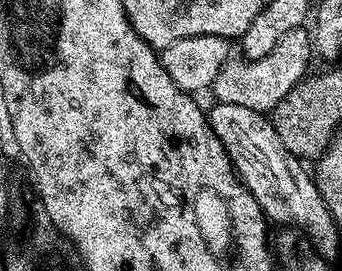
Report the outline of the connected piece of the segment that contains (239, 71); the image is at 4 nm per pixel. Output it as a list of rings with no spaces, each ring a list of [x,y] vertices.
[[[300,28],[293,32],[285,32],[281,40],[277,40],[277,48],[269,52],[261,60],[228,61],[226,67],[213,80],[210,93],[215,94],[216,103],[239,104],[242,107],[270,112],[275,109],[277,103],[286,96],[308,73],[311,58],[313,59],[313,38],[306,29]]]

